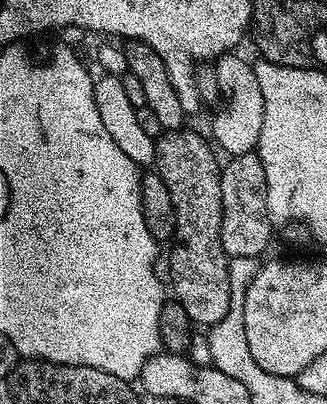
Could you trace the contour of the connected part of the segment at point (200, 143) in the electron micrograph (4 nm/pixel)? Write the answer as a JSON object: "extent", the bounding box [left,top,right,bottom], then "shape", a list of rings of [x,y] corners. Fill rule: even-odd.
{"extent":[155,130,231,328],"shape":[[[165,130],[156,139],[155,173],[167,184],[171,204],[175,204],[177,232],[169,254],[169,278],[173,281],[176,301],[183,304],[190,320],[212,328],[227,314],[229,299],[229,265],[231,259],[221,243],[221,167],[213,155],[210,139],[193,130]]]}

